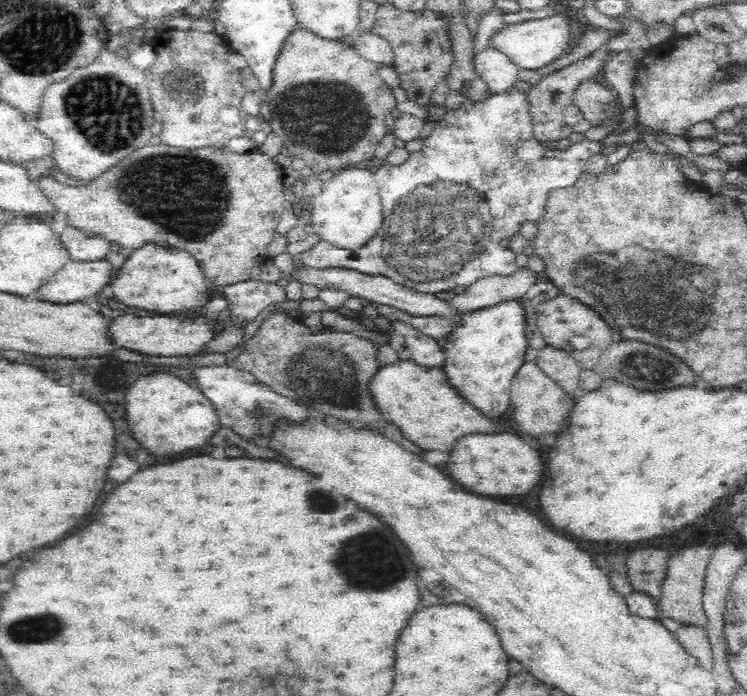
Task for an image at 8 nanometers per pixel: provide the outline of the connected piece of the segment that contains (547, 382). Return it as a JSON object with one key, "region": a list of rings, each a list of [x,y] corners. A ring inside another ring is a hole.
{"region":[[[534,361],[521,364],[512,376],[511,403],[514,406],[516,422],[524,432],[532,436],[538,436],[540,432],[556,432],[556,428],[560,428],[560,422],[564,420],[564,414],[573,404],[568,395],[564,395],[564,391],[560,391],[556,383],[544,375]]]}

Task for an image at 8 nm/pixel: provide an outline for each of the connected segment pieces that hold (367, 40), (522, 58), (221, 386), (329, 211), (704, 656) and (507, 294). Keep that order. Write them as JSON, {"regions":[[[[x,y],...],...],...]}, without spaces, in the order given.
{"regions":[[[[372,33],[355,34],[355,51],[366,60],[376,63],[380,68],[390,68],[394,62],[394,51],[390,43]]],[[[565,14],[508,25],[491,38],[491,44],[506,54],[514,64],[518,65],[519,69],[526,70],[537,70],[547,64],[552,64],[574,48],[569,18]]],[[[200,364],[193,366],[192,378],[196,380],[196,390],[212,403],[222,427],[232,428],[234,432],[242,436],[248,436],[248,432],[256,432],[256,430],[268,432],[272,424],[272,416],[276,416],[278,412],[292,416],[292,420],[300,420],[300,416],[308,416],[308,412],[302,406],[288,402],[286,397],[256,382],[252,373],[236,369],[232,365]]],[[[348,168],[325,182],[320,192],[309,201],[310,223],[321,241],[339,250],[359,251],[366,248],[383,223],[383,206],[379,184],[368,169]]],[[[681,627],[674,636],[684,652],[697,661],[699,668],[708,671],[713,668],[713,653],[707,637],[707,630]]],[[[517,267],[512,274],[488,274],[476,280],[474,284],[466,287],[463,293],[457,294],[451,300],[456,308],[463,312],[477,311],[483,308],[490,308],[500,304],[501,302],[517,300],[522,298],[534,284],[536,284],[537,273],[532,271],[530,267]]]]}

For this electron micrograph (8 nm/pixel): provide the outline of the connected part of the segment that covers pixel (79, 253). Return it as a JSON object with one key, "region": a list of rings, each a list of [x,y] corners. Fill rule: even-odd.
{"region":[[[72,225],[57,235],[70,261],[92,262],[104,259],[110,243],[104,239],[92,239]]]}

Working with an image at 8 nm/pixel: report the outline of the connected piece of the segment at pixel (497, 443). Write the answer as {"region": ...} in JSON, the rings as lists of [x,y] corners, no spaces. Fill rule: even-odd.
{"region":[[[510,432],[468,434],[452,446],[446,470],[452,480],[468,488],[466,492],[476,492],[484,496],[518,496],[532,490],[540,482],[542,462],[532,446]]]}

